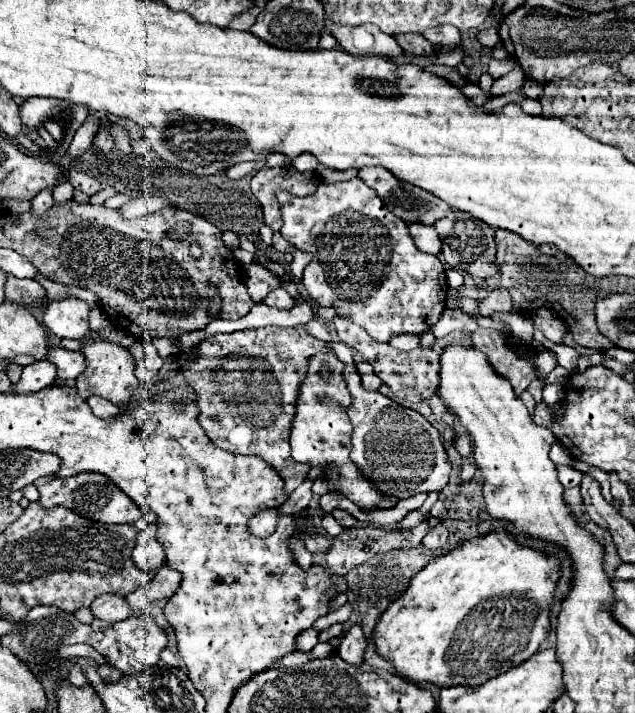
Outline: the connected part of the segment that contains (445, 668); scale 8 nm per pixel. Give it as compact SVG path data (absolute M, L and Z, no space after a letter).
M495 528L493 532L481 536L481 538L473 538L473 540L465 540L461 546L457 546L455 550L443 554L443 556L437 556L435 560L431 560L409 584L409 588L383 612L383 616L379 618L377 626L375 626L375 644L377 644L377 652L387 658L387 662L391 662L399 674L403 674L405 678L413 680L413 682L433 682L441 688L449 688L449 686L457 686L457 684L463 684L463 686L479 686L483 684L485 680L493 678L493 676L499 676L501 672L507 672L509 668L521 664L523 660L527 660L529 656L533 656L541 642L547 638L549 634L549 618L551 618L551 608L553 608L553 594L555 594L555 586L557 586L557 580L559 580L559 570L561 570L561 564L559 564L559 558L555 556L547 556L539 550L533 550L529 546L521 546L509 532L505 532L503 528Z

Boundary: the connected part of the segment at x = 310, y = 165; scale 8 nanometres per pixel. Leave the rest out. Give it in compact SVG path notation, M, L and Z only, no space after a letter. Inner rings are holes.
M305 152L305 154L301 154L301 156L297 156L297 158L293 160L293 166L295 166L299 172L307 172L307 170L315 172L317 164L319 164L319 162L317 162L315 156L311 156L309 152Z

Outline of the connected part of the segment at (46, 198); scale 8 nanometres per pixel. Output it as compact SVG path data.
M41 192L41 196L37 196L35 200L31 200L31 208L29 212L35 216L41 216L43 212L47 212L53 206L53 198L51 192Z

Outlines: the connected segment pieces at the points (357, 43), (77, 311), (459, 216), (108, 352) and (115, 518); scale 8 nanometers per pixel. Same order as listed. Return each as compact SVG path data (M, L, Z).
M325 20L325 30L337 40L337 44L353 54L353 56L367 56L375 54L381 58L393 58L401 56L403 50L395 42L393 36L383 34L373 24L361 24L361 26L341 26L333 20Z
M65 298L65 300L49 300L43 312L43 324L49 332L57 338L73 338L83 340L91 328L87 324L89 306L79 298Z
M453 210L445 218L435 222L435 230L437 230L441 244L443 244L441 246L443 262L449 268L453 268L453 270L459 268L459 270L463 270L463 272L467 272L467 274L471 274L473 278L479 278L479 280L487 280L487 278L499 274L499 266L495 262L495 250L497 250L495 230L489 224L475 220L471 214Z
M87 336L81 344L81 354L85 356L85 372L77 376L77 392L81 398L89 396L101 396L111 400L113 404L127 404L133 398L133 390L137 388L135 382L135 368L133 368L133 356L127 348L107 342L103 338L91 338Z
M93 472L75 474L63 480L55 476L47 476L47 478L35 480L33 484L39 490L39 504L43 508L65 506L83 518L103 522L103 524L135 524L141 518L141 508L125 492L121 492L115 484L111 484L111 480L107 480L101 474L93 474Z

